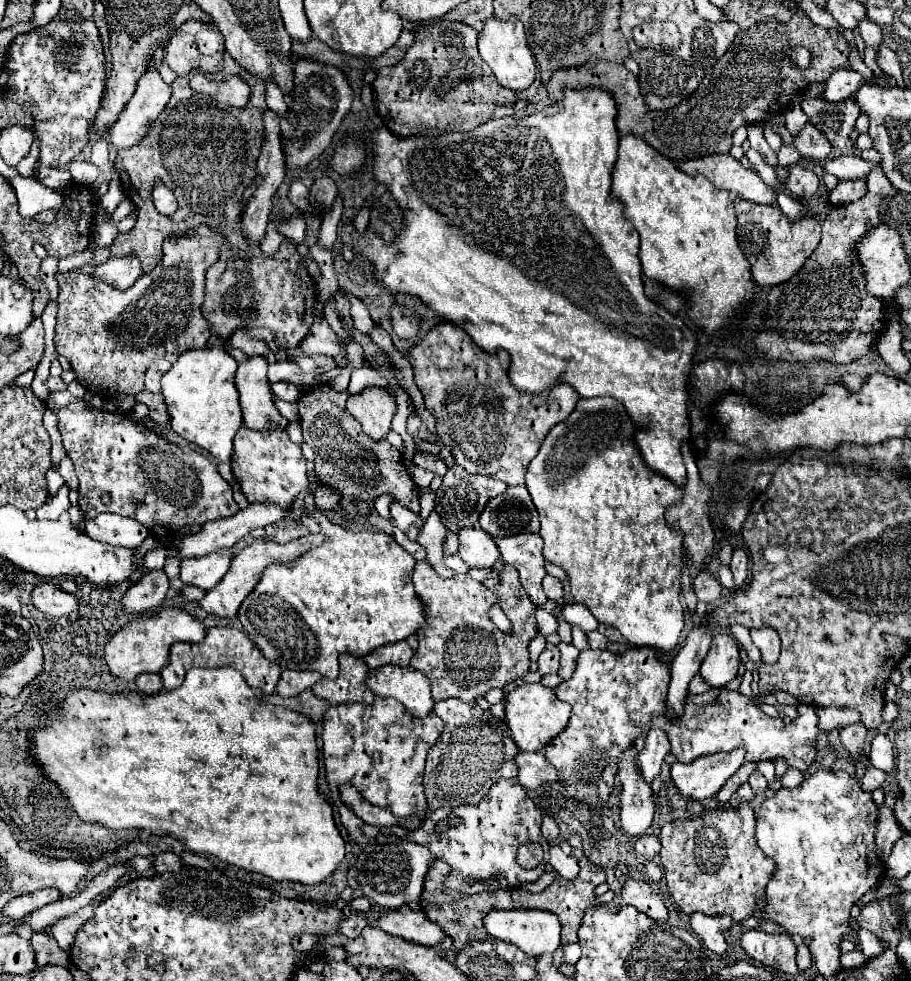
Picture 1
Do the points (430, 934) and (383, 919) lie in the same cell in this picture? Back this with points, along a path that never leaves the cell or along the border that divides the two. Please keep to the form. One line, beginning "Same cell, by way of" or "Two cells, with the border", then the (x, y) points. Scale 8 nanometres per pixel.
Same cell, by way of (407, 931)

